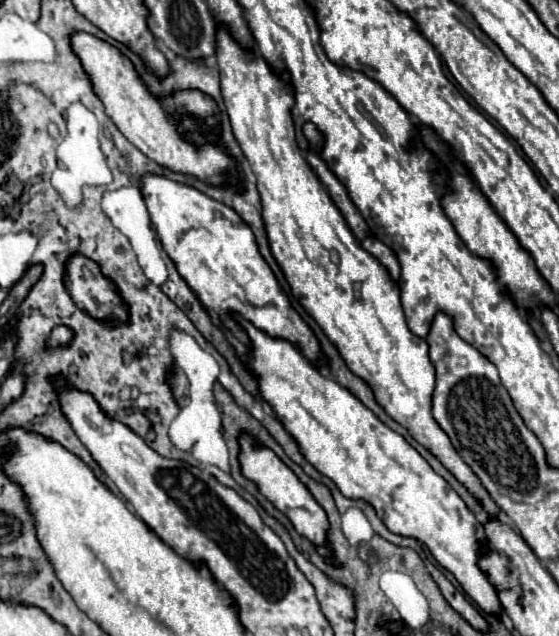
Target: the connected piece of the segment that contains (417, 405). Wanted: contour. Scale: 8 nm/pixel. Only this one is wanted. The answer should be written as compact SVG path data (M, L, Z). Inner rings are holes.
M225 28L217 32L217 62L221 70L221 92L223 92L223 100L227 106L233 134L247 162L251 164L251 170L257 176L257 188L261 194L263 220L265 220L271 252L275 260L279 262L279 266L283 268L285 278L293 288L293 294L299 298L303 308L317 320L317 324L323 328L329 340L337 346L337 350L345 358L351 372L355 372L365 382L369 382L369 386L375 392L377 402L385 408L385 412L395 422L399 422L403 428L407 428L419 444L429 448L443 462L443 466L451 470L451 474L467 486L467 490L483 504L489 518L497 516L499 510L495 502L481 488L471 468L457 456L447 434L439 428L439 424L431 416L431 394L435 388L435 368L429 362L427 342L411 334L405 324L405 316L403 316L401 302L399 302L399 286L389 278L387 270L369 252L365 252L359 246L343 214L333 204L325 186L321 184L317 174L311 170L311 166L305 160L305 154L299 150L295 142L295 128L291 120L293 92L289 86L289 76L287 74L275 76L259 54L243 50L227 34ZM355 284L361 284L359 298L355 298L355 290L353 290Z

